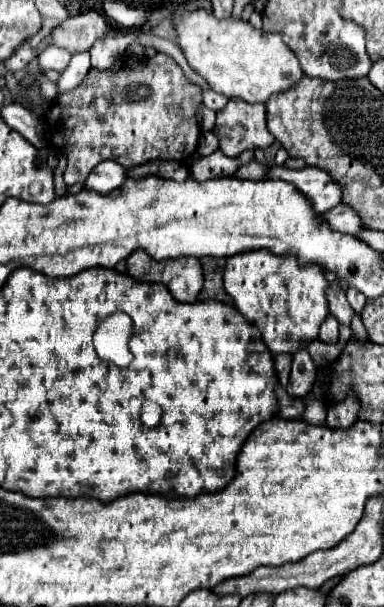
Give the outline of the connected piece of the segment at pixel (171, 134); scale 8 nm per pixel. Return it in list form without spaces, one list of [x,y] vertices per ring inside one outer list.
[[[157,53],[153,57],[143,57],[139,61],[121,57],[107,71],[91,69],[83,83],[73,91],[57,97],[53,101],[53,107],[45,115],[47,137],[51,145],[55,145],[67,155],[67,169],[63,173],[65,183],[83,183],[91,169],[105,159],[117,161],[125,169],[153,159],[187,159],[199,145],[201,127],[197,123],[197,109],[201,103],[201,87],[191,83],[183,75],[181,67],[167,53]]]

